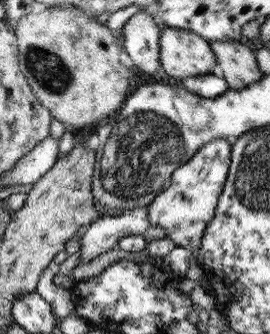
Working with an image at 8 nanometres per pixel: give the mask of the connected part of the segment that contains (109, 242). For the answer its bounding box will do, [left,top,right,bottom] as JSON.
[79,207,148,264]

